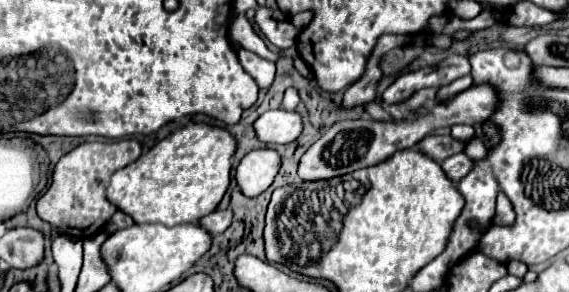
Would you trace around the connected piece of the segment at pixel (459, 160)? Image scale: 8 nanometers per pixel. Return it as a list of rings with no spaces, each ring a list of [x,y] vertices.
[[[458,152],[458,154],[454,154],[454,156],[448,156],[444,162],[440,162],[444,174],[446,174],[452,182],[462,180],[462,178],[470,172],[472,164],[474,164],[474,162],[472,162],[464,152]]]

